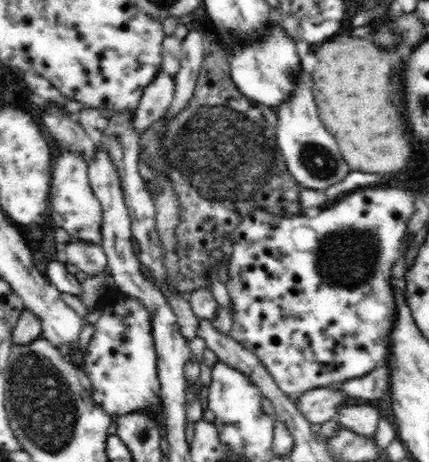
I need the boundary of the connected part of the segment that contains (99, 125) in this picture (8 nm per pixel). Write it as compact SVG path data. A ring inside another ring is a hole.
M84 108L76 116L79 125L86 131L98 149L106 149L112 165L118 171L124 202L130 217L131 233L137 240L140 253L138 258L142 265L150 270L157 281L163 281L166 271L163 263L163 250L156 228L154 197L146 188L146 183L138 170L139 153L141 152L139 137L133 129L134 114L131 112L108 112L97 108Z

